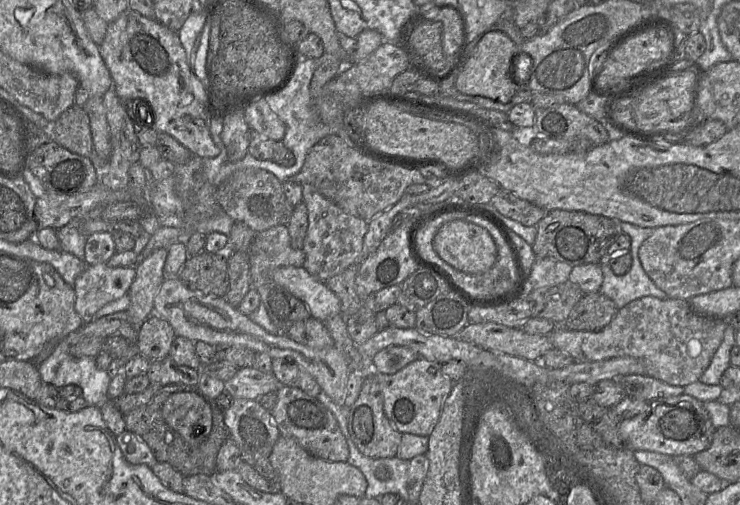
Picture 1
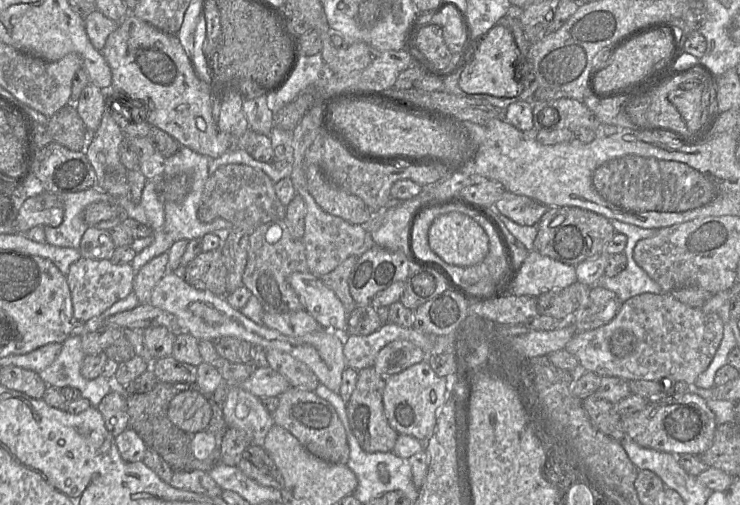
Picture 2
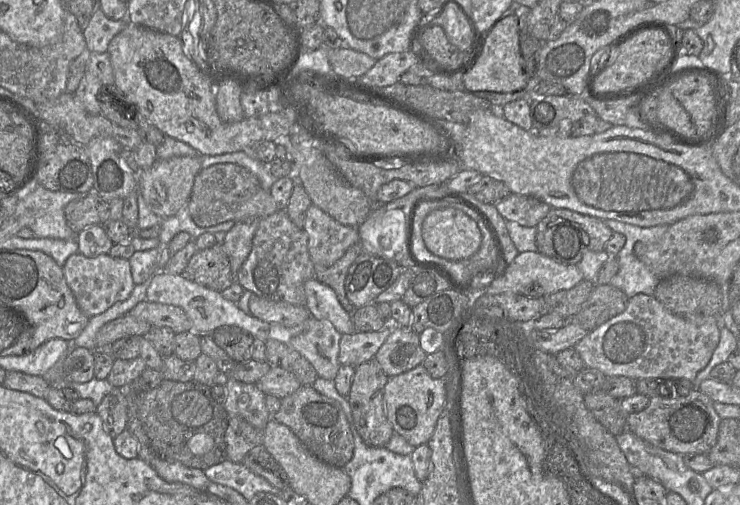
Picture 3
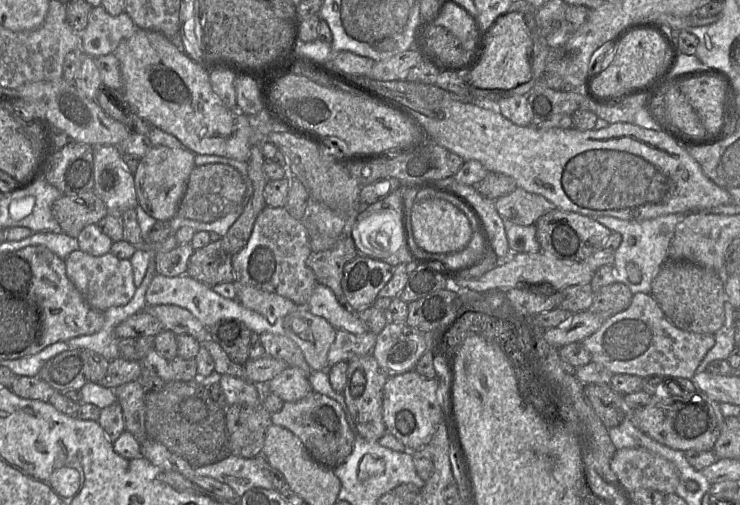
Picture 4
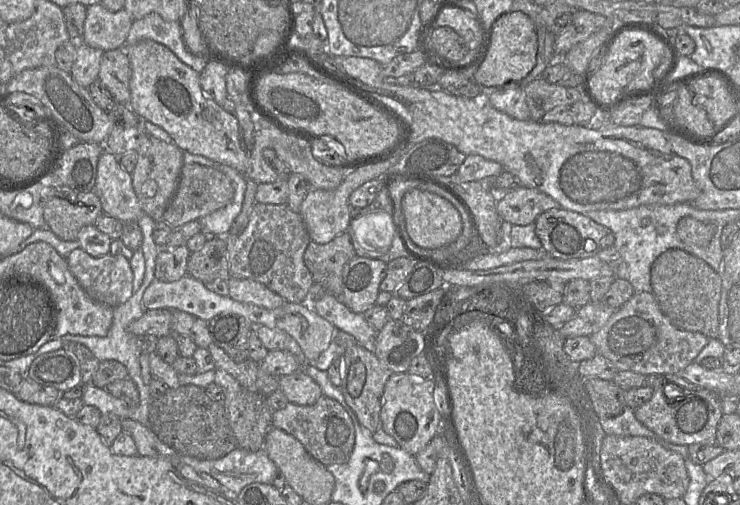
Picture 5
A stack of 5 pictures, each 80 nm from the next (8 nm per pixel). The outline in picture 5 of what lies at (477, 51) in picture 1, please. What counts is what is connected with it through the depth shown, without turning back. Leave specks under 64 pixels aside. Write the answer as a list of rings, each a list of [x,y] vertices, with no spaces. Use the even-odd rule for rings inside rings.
[[[521,11],[505,13],[492,29],[487,56],[483,63],[477,67],[474,81],[479,86],[485,87],[520,82],[535,67],[537,49],[537,35],[532,20]]]

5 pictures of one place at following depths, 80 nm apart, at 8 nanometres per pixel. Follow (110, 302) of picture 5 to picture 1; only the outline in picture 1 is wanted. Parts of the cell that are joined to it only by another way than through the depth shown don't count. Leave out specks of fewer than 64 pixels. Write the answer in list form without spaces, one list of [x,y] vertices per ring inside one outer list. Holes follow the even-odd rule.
[[[107,263],[86,265],[75,279],[74,308],[84,324],[108,303],[128,294],[136,275],[135,267],[110,267]]]

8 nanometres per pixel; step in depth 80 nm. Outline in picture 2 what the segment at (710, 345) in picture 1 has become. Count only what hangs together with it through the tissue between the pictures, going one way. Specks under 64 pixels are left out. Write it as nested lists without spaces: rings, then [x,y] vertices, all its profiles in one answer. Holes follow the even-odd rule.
[[[643,293],[625,301],[616,317],[608,324],[585,332],[577,332],[565,349],[580,362],[581,371],[595,372],[600,376],[620,377],[629,380],[661,382],[663,378],[694,385],[698,376],[710,365],[723,338],[724,323],[717,312],[690,307],[670,293]]]

